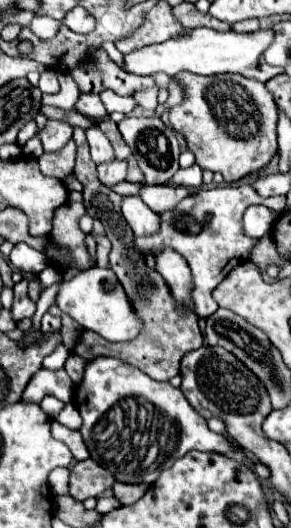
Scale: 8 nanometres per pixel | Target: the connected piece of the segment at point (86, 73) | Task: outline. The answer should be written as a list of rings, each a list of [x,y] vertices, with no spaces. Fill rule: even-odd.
[[[92,48],[86,62],[78,64],[70,70],[70,76],[76,80],[80,92],[100,94],[104,90],[112,90],[120,96],[130,96],[138,88],[152,88],[154,80],[150,76],[128,76],[118,68],[104,48]]]

